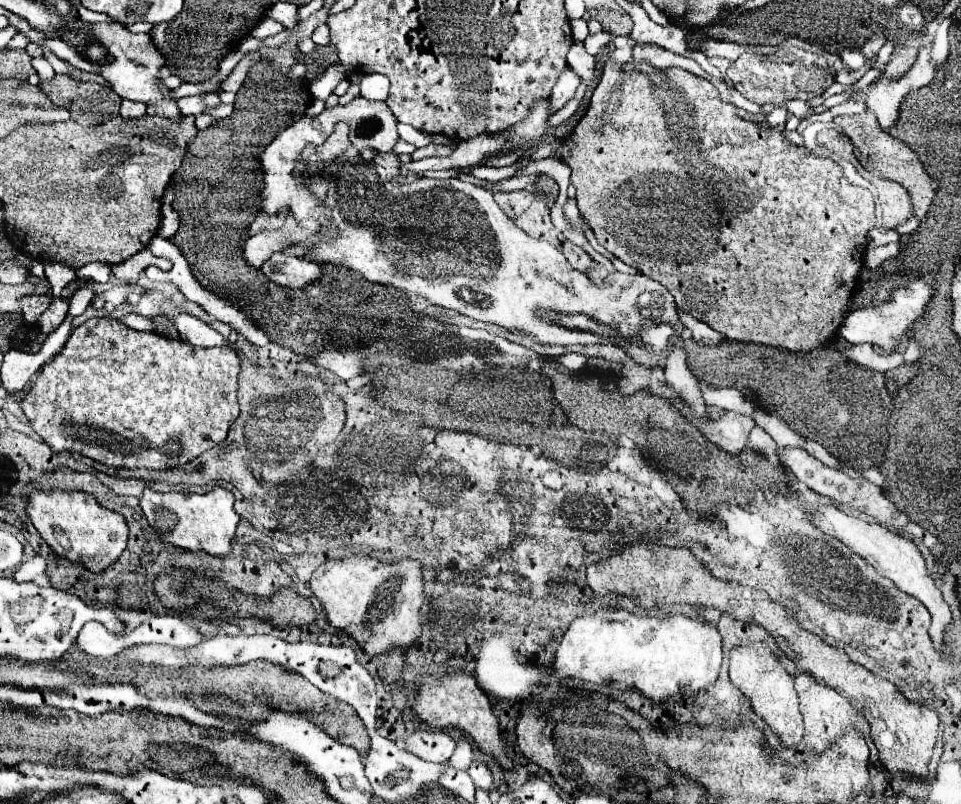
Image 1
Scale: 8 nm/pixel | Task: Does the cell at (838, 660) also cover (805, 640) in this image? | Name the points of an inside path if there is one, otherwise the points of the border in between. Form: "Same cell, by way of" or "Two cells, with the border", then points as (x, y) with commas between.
Same cell, by way of (819, 648)

